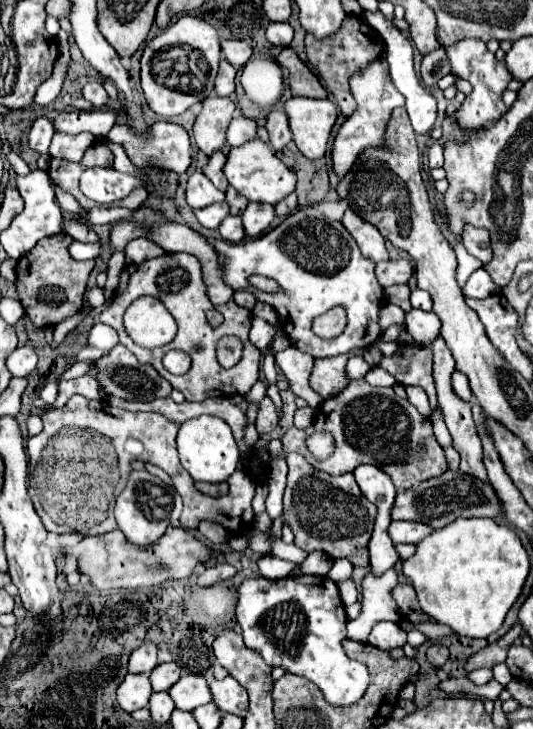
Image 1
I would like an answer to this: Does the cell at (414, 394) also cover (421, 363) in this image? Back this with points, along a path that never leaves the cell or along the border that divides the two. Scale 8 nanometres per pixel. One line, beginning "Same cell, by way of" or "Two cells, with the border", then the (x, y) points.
Two cells, with the border (405, 387), (416, 386), (423, 388), (426, 391), (426, 394), (428, 394), (430, 406), (434, 408)

